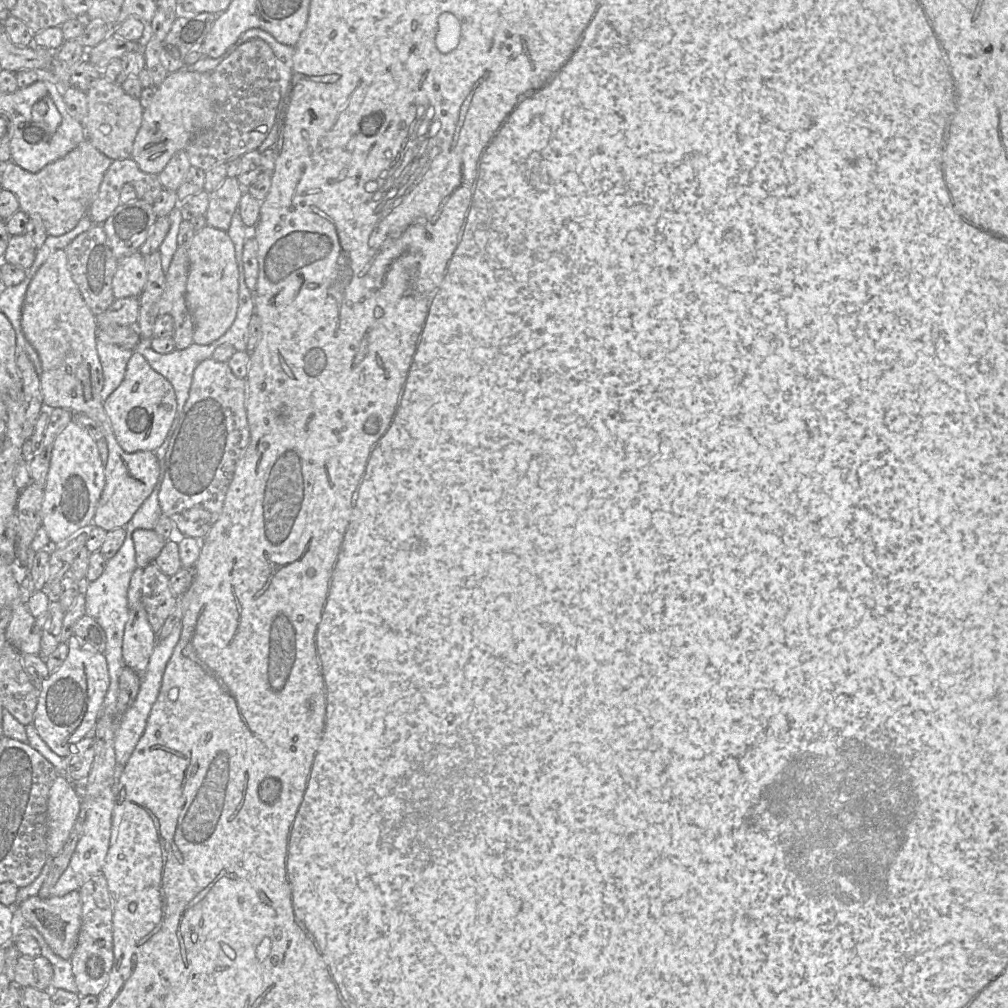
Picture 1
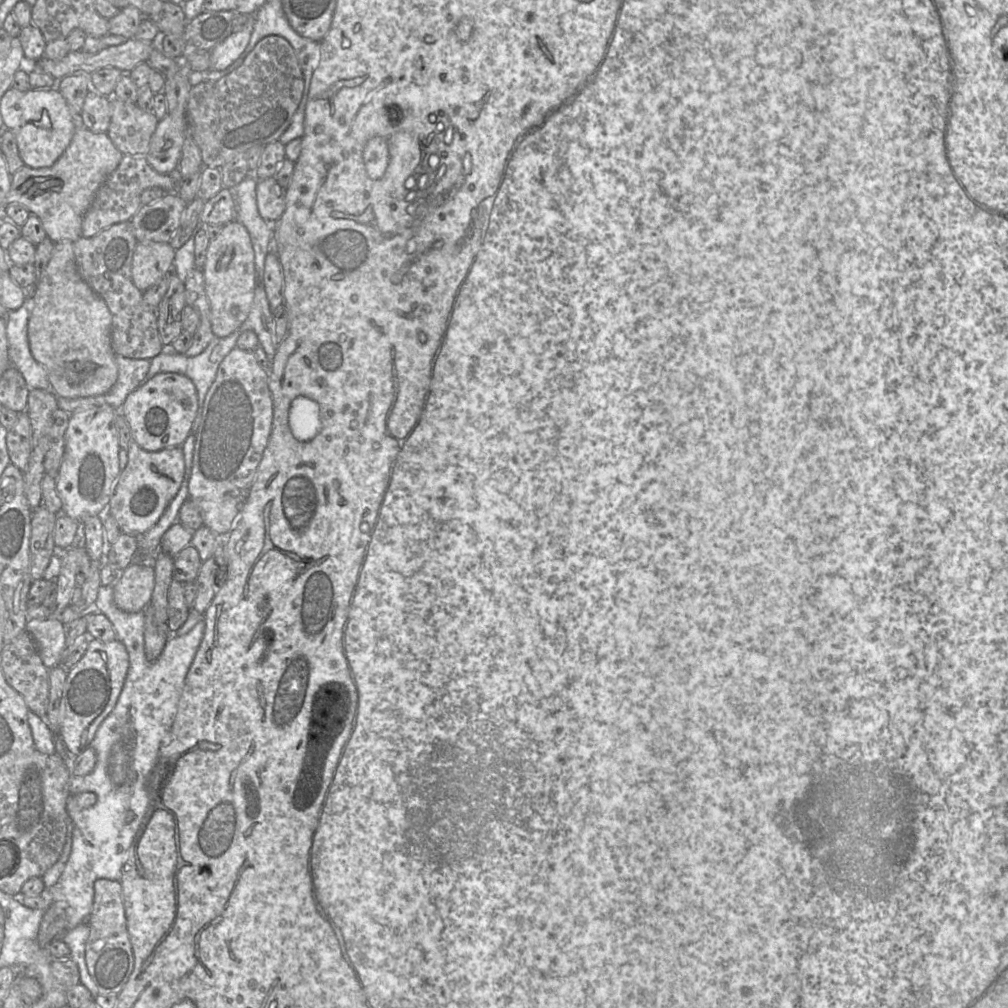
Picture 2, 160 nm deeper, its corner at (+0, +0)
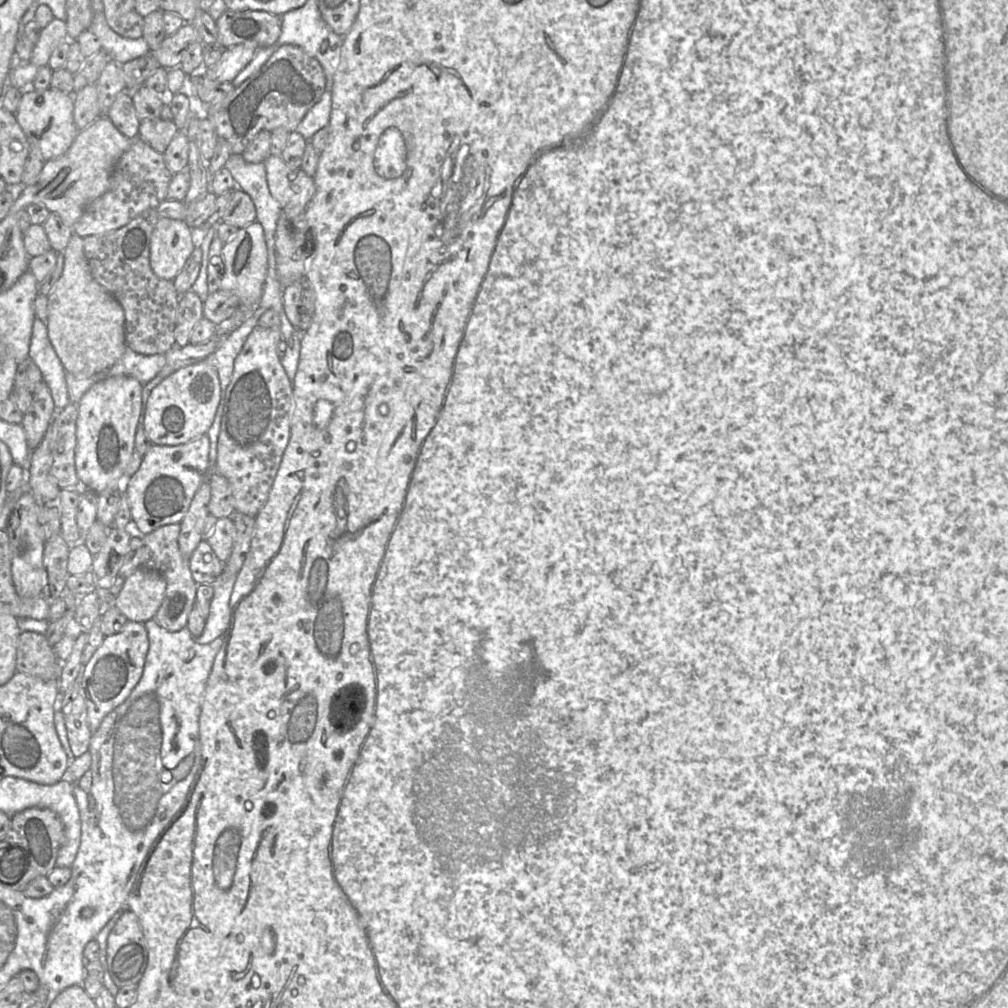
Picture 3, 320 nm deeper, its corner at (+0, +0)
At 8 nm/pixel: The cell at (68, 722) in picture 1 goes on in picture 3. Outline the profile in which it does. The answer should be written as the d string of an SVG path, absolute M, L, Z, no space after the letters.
M128 621L120 632L106 636L75 681L79 681L87 707L87 722L93 733L104 717L123 703L137 685L143 674L149 650L148 633L144 623Z

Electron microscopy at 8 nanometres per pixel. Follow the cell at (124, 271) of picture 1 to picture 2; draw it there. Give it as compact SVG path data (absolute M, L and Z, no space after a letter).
M139 242L132 260L132 280L144 291L153 286L173 269L176 250L168 242Z

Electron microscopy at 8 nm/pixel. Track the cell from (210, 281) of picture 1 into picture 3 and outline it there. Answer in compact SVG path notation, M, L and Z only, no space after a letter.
M258 222L239 228L237 233L222 248L224 273L221 280L221 290L236 295L241 307L257 306L265 284L268 269L268 251L264 229Z

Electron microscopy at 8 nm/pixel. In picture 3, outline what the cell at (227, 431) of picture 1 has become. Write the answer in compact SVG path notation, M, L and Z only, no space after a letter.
M256 326L255 329L250 333L246 339L243 348L235 359L234 362L234 371L232 378L221 394L221 401L218 406L218 409L221 413L220 416L220 429L217 440L217 450L216 450L216 463L215 463L215 472L222 477L224 477L232 491L232 497L234 500L235 513L246 514L250 516L256 516L257 513L266 503L269 493L271 491L272 485L276 478L277 472L279 470L283 454L290 440L290 418L292 414L292 401L293 401L293 389L292 382L289 380L284 368L281 365L279 358L279 344L282 343L281 333L278 327L272 328L262 328Z

